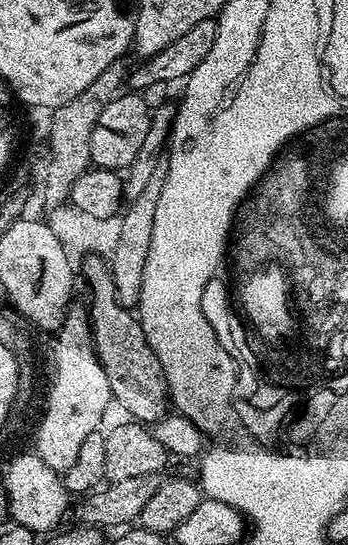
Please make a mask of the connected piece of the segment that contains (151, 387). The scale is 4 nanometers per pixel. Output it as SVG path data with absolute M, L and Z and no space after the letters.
M84 256L81 264L83 277L91 288L89 316L91 333L95 336L95 350L101 367L105 367L105 375L109 375L109 387L114 404L120 405L131 416L128 418L136 422L154 423L168 412L169 394L163 368L153 347L149 347L143 322L128 306L121 304L117 299L110 264L103 257Z

